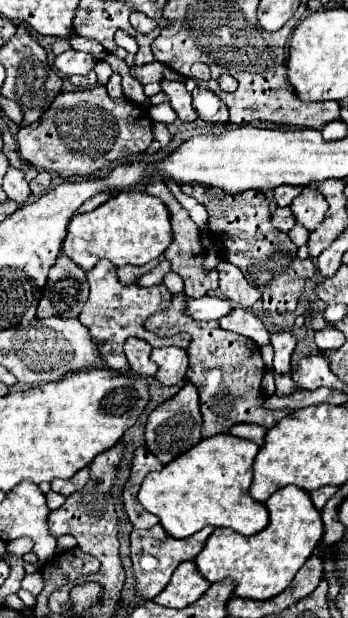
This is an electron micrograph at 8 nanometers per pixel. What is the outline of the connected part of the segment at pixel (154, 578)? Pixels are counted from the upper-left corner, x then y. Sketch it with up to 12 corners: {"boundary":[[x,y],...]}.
{"boundary":[[161,525],[131,531],[137,591],[153,599],[195,559],[213,527],[173,539]]}

